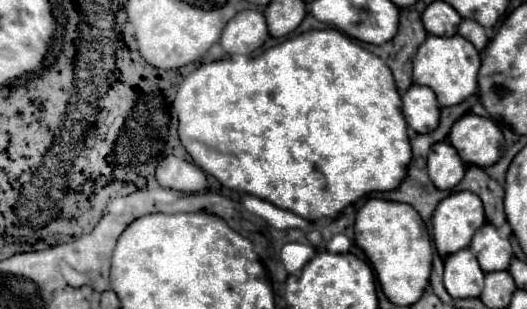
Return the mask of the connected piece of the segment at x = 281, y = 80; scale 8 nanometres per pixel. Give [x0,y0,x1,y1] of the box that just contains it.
[172,28,412,222]

